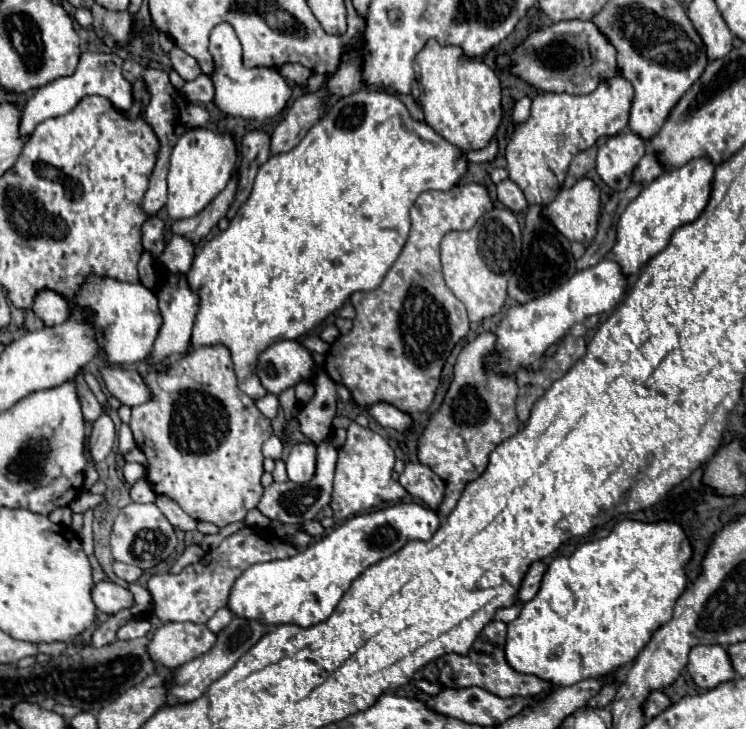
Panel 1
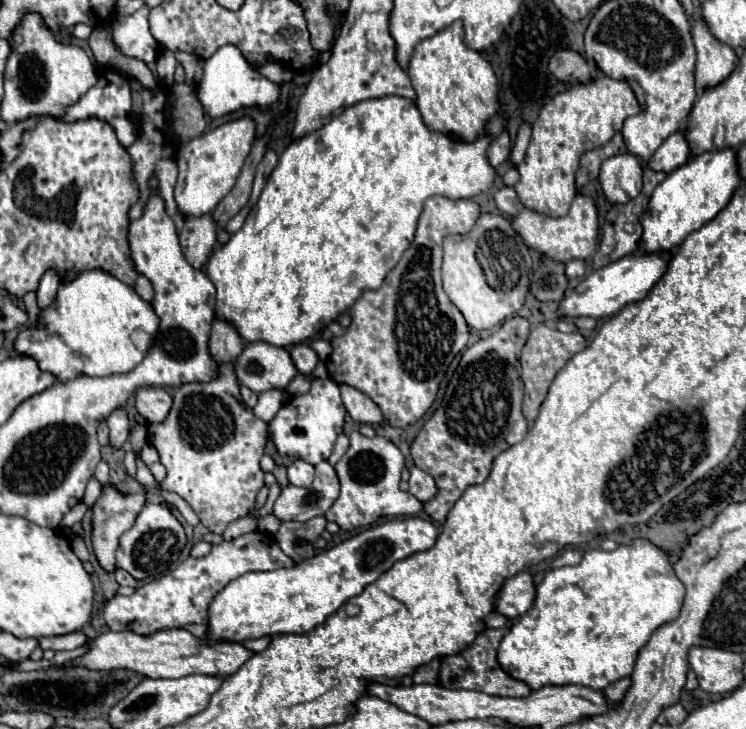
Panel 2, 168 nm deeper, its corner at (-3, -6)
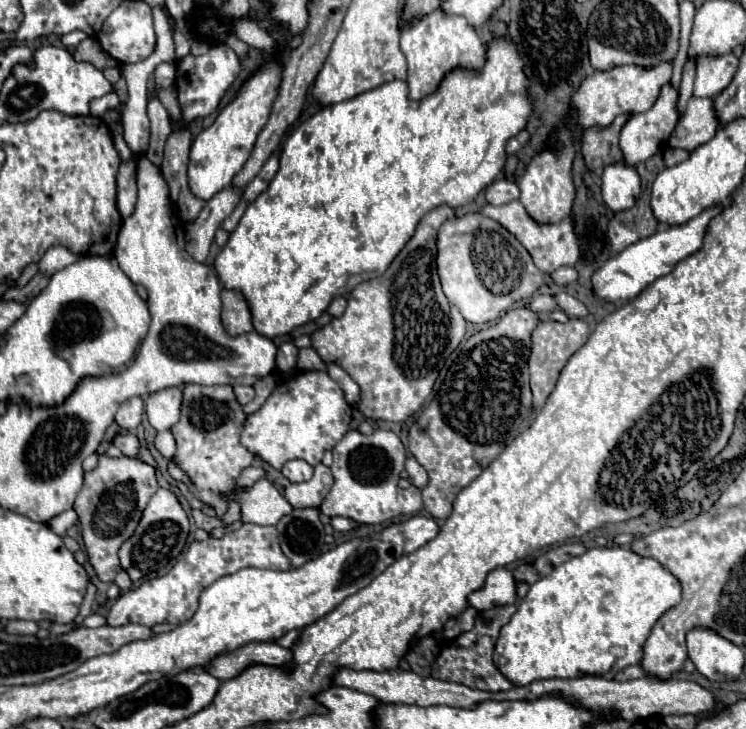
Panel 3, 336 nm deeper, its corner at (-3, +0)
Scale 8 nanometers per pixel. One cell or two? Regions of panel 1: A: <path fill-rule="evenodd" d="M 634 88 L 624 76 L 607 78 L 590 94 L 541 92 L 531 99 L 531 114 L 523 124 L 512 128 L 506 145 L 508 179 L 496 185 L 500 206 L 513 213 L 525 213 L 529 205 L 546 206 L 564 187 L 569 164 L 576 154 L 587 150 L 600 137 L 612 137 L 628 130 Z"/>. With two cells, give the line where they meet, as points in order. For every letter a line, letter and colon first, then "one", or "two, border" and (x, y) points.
A: two, border (508, 179), (522, 192), (528, 205)

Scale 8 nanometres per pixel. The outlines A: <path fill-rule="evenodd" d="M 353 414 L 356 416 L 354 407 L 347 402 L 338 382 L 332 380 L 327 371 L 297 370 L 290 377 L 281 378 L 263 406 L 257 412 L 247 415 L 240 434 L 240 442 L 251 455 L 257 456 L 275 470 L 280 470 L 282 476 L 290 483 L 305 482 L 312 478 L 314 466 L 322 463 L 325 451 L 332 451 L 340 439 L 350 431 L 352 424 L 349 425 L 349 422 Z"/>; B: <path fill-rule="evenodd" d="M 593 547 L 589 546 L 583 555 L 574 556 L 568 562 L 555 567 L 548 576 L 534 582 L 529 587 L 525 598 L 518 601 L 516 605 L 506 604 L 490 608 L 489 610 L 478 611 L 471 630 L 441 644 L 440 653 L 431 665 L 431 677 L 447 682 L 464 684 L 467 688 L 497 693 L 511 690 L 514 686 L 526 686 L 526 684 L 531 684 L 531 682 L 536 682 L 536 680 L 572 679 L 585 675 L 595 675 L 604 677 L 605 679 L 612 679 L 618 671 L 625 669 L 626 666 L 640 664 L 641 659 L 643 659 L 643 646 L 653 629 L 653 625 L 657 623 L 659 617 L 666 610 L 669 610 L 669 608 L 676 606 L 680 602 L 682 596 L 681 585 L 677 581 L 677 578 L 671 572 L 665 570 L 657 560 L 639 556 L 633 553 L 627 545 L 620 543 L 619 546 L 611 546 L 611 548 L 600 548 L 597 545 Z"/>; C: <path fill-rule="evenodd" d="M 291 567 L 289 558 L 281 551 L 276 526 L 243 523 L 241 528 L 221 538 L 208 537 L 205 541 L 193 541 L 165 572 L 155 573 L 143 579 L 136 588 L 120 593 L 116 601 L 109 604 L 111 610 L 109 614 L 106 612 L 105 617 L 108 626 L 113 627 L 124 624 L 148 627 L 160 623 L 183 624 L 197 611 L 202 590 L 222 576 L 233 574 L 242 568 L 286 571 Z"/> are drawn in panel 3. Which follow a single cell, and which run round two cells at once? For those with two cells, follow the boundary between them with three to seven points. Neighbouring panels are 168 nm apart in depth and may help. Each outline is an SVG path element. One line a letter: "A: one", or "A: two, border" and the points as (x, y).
A: two, border (313, 466), (304, 459), (296, 458), (289, 459), (280, 469)
B: two, border (516, 605), (508, 621), (499, 630), (491, 651), (493, 665), (513, 686)
C: one

